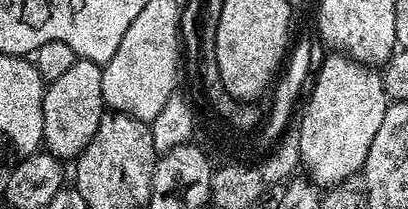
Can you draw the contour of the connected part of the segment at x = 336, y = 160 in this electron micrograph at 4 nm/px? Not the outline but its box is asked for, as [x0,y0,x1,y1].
[298,52,390,188]

